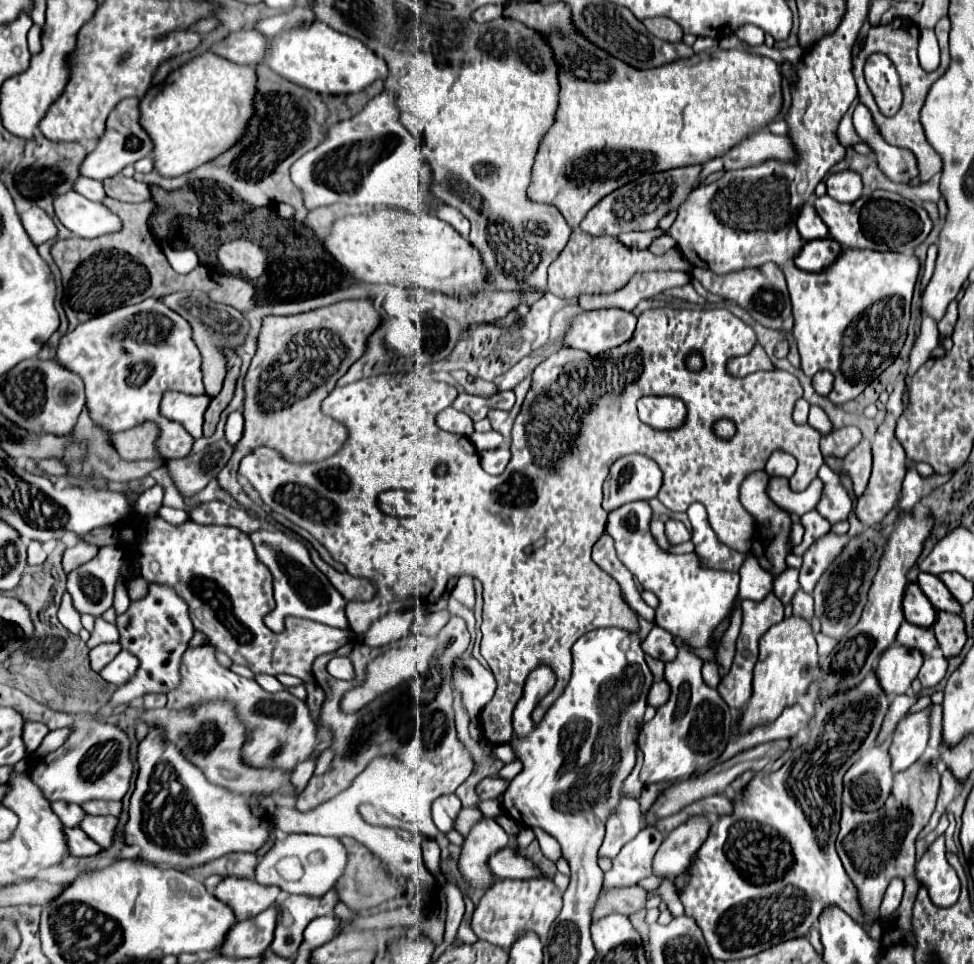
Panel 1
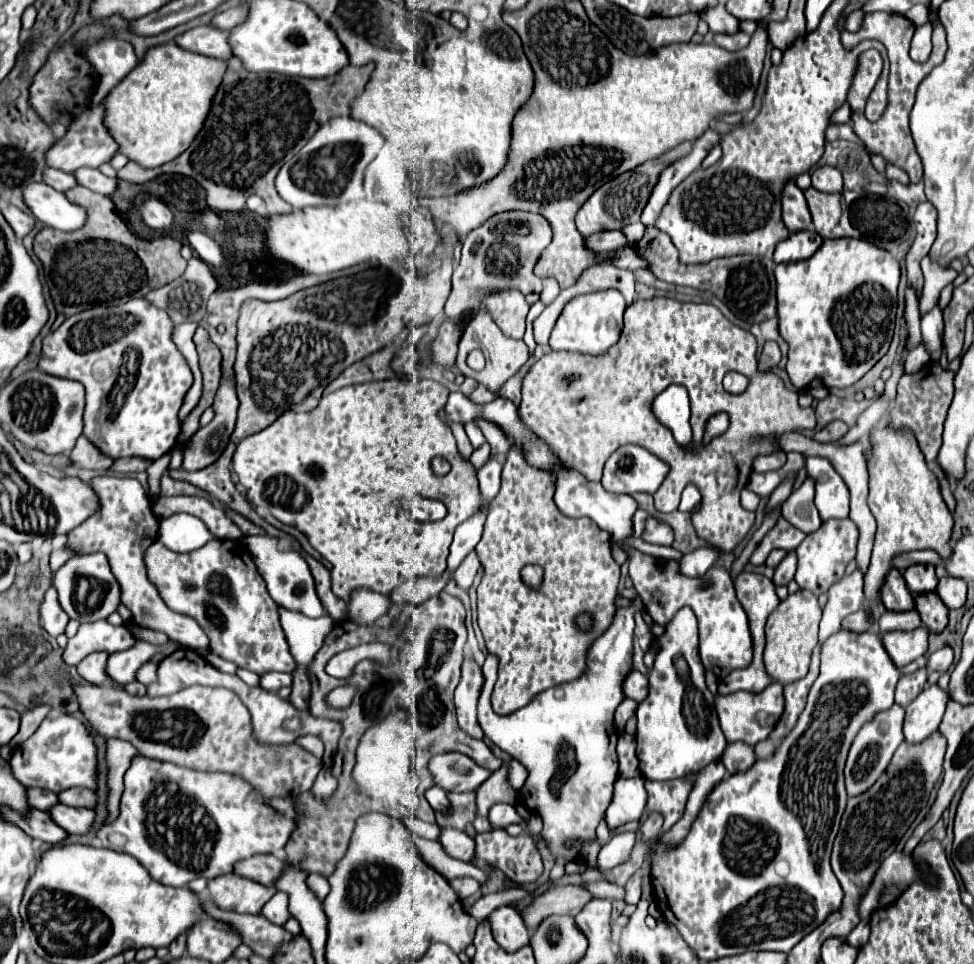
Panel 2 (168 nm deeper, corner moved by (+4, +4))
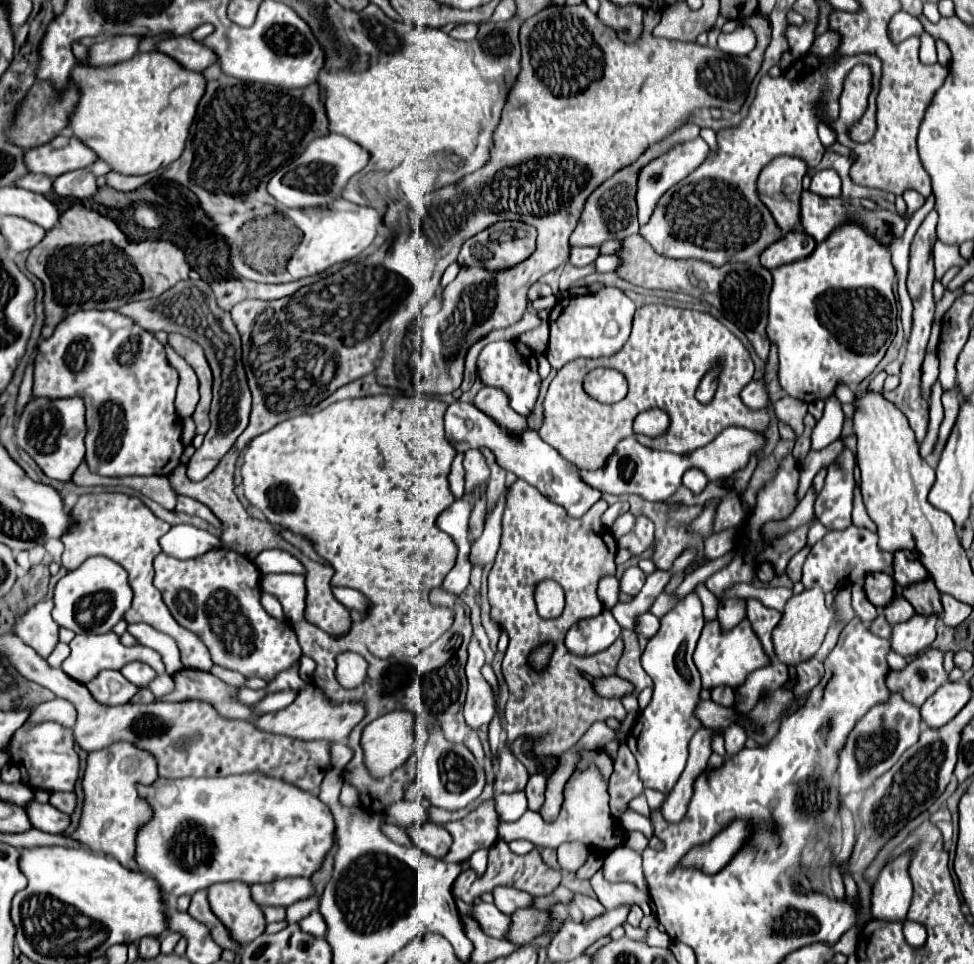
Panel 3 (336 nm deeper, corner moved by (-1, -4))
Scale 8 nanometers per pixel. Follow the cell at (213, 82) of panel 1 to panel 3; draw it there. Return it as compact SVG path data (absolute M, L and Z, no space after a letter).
M152 51L136 53L132 59L110 67L76 65L72 69L72 81L80 91L80 99L70 115L68 129L84 145L88 145L98 159L104 159L112 171L120 175L146 175L168 167L174 159L178 159L178 155L182 155L190 119L194 119L198 99L204 91L204 79L200 73L188 73L174 63L174 59L168 59L168 55Z

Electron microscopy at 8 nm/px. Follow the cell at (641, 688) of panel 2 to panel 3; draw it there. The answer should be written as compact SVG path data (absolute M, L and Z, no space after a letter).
M616 675L590 679L590 683L592 683L594 693L600 695L600 697L616 697L616 699L622 699L626 693L632 693L634 691L634 687L628 681L616 677Z

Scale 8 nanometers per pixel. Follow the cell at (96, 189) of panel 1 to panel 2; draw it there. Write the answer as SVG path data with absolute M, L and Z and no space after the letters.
M45 169L45 183L57 191L69 191L69 189L77 187L75 175L65 173L65 171L57 171L57 169Z

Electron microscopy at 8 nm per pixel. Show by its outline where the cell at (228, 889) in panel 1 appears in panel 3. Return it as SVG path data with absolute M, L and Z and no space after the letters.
M242 881L214 883L208 887L208 903L238 945L244 947L264 933L262 907L250 899L250 885Z

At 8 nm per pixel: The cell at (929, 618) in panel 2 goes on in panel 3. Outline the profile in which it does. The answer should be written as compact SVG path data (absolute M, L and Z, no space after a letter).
M924 579L920 583L912 583L908 587L902 589L904 599L910 601L910 605L918 611L918 613L942 613L942 605L940 605L940 593L934 585L932 579Z

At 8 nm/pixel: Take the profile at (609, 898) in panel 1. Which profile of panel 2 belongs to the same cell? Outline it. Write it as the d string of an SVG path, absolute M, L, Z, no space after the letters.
M565 885L555 887L543 893L541 897L535 897L531 905L523 911L523 919L527 921L527 927L535 931L535 927L541 923L541 919L549 915L577 915L595 895L591 895L583 885Z

